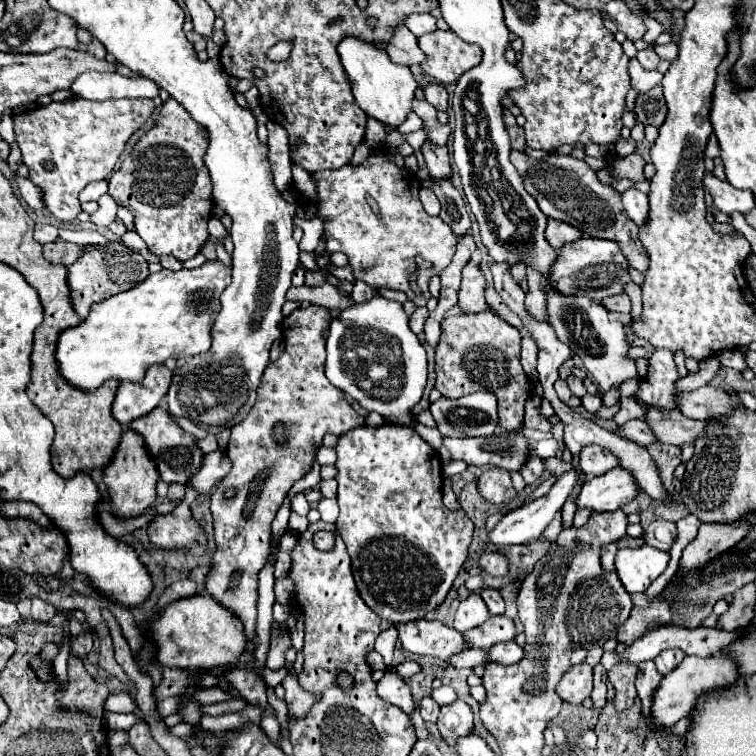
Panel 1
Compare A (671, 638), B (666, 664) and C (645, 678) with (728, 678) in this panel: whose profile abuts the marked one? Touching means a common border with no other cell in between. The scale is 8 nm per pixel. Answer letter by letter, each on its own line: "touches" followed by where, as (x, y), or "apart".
A: touches (703, 657)
B: touches (676, 667)
C: touches (652, 697)

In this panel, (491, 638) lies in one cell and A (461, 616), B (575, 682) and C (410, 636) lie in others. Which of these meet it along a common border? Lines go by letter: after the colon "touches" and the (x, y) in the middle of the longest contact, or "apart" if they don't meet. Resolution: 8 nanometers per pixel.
A: touches (476, 626)
B: apart
C: touches (466, 639)

